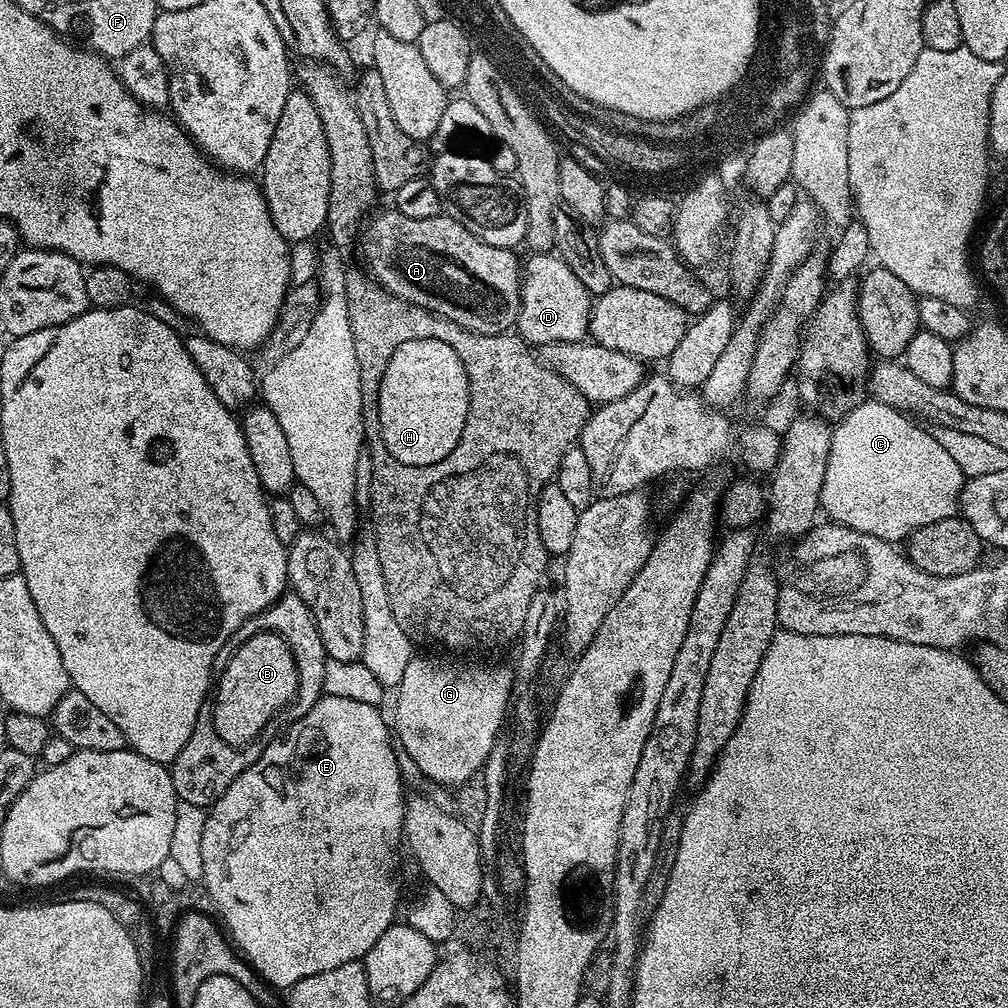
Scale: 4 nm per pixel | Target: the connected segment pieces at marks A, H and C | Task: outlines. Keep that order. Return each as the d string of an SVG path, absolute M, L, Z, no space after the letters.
M395 210L379 212L371 217L373 220L365 228L363 225L358 236L358 248L360 246L360 252L364 255L363 267L367 275L381 288L391 296L425 308L436 316L478 334L497 336L500 332L508 332L515 325L520 309L522 264L519 259L516 261L517 253L513 249L495 248L482 242L470 234L462 222L447 214L434 218L406 218Z
M412 339L399 344L382 369L376 421L388 454L406 466L430 466L454 450L469 414L469 379L452 344Z
M871 398L865 399L849 410L839 423L831 429L832 441L830 442L829 457L826 459L825 480L822 482L820 492L819 507L822 509L823 515L828 515L825 517L829 521L841 524L847 528L853 528L862 534L874 534L874 538L882 538L889 542L907 541L908 537L912 533L917 532L922 526L930 526L930 522L942 522L942 518L950 518L957 515L960 491L964 489L966 477L962 474L962 470L958 470L957 464L954 463L954 458L950 458L950 454L946 454L946 450L942 450L942 446L938 446L935 435L927 427L924 427L924 429L919 428L919 426L924 427L917 423L913 417Z

